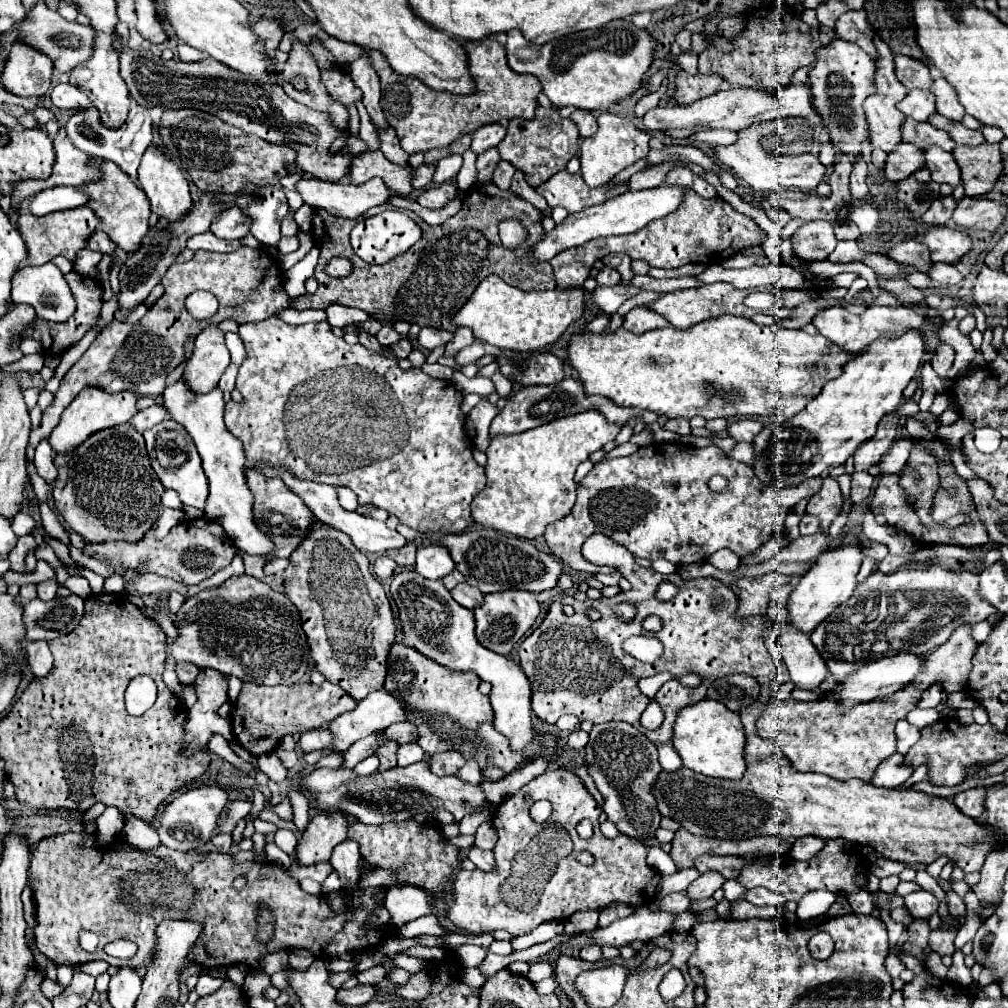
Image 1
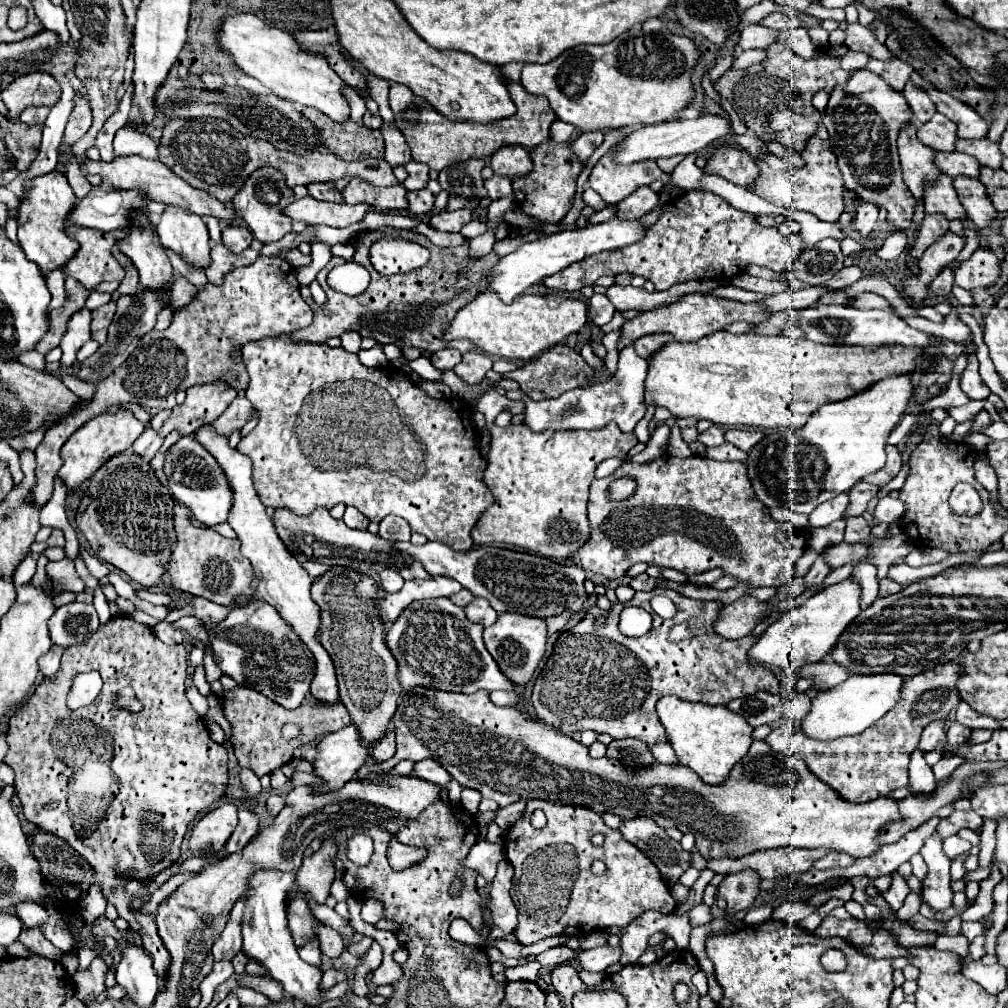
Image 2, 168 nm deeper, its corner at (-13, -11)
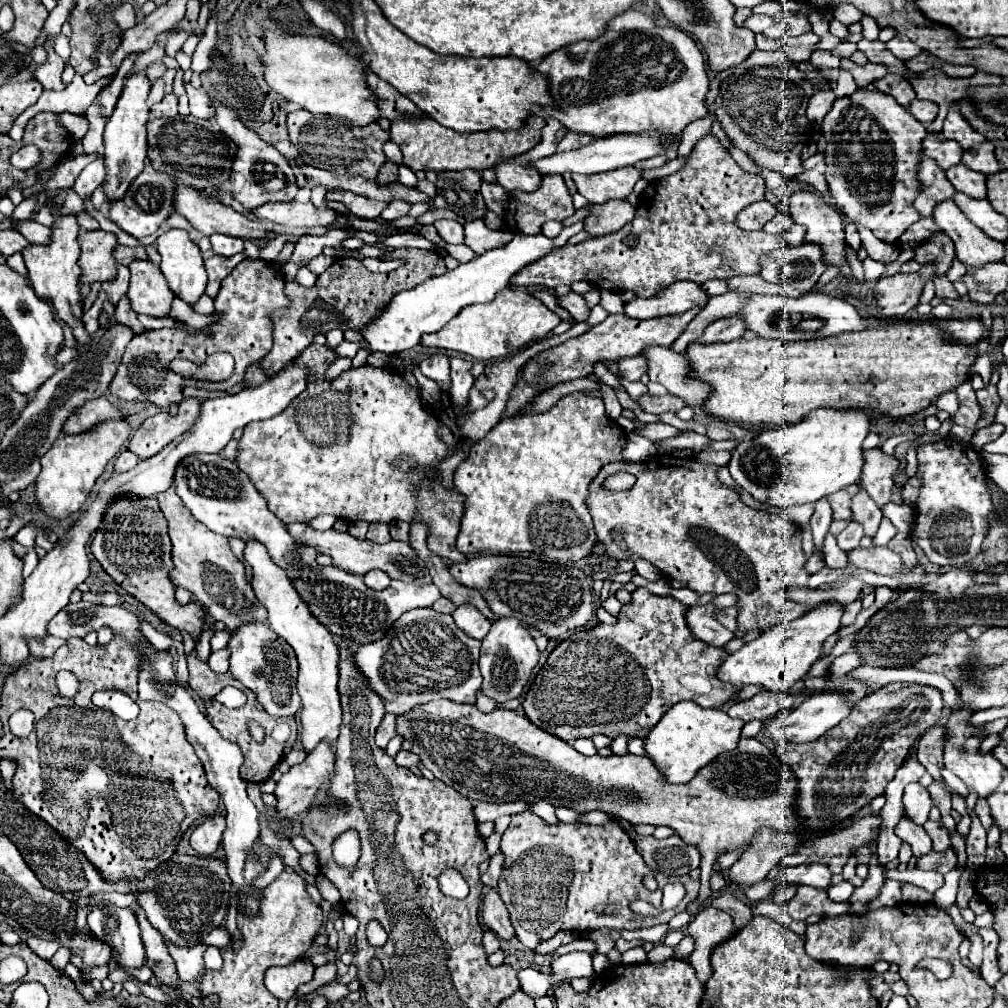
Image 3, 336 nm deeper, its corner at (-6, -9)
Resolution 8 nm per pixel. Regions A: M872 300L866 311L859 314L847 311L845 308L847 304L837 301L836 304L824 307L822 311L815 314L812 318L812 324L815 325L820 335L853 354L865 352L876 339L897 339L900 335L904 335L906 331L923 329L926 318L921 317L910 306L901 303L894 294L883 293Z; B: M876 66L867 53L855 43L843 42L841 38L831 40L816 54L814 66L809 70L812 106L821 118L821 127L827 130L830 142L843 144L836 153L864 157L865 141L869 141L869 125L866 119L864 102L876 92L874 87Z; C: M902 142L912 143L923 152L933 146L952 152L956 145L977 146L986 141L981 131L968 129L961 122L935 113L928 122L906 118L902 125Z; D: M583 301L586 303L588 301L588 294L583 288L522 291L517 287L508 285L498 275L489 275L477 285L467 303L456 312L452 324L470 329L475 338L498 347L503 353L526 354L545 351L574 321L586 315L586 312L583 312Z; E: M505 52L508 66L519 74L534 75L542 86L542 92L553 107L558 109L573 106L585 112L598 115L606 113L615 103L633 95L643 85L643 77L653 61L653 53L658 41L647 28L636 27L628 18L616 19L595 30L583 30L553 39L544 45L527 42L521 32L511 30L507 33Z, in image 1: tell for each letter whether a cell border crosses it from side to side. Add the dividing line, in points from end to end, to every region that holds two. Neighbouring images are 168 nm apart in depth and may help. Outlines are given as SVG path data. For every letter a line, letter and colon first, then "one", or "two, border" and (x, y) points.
A: one
B: one
C: two, border (928, 122), (944, 130), (956, 144)
D: one
E: one

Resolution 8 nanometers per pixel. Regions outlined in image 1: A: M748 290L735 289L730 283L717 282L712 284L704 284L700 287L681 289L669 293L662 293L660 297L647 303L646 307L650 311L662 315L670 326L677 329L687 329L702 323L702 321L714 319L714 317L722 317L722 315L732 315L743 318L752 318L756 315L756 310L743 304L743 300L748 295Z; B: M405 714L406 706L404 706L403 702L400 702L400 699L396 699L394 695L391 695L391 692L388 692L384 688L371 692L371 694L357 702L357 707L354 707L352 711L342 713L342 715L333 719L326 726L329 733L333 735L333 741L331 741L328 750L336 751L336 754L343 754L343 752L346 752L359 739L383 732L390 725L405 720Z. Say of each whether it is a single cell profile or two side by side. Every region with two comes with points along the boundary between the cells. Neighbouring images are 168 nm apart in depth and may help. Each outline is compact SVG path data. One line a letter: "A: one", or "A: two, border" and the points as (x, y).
A: one
B: one

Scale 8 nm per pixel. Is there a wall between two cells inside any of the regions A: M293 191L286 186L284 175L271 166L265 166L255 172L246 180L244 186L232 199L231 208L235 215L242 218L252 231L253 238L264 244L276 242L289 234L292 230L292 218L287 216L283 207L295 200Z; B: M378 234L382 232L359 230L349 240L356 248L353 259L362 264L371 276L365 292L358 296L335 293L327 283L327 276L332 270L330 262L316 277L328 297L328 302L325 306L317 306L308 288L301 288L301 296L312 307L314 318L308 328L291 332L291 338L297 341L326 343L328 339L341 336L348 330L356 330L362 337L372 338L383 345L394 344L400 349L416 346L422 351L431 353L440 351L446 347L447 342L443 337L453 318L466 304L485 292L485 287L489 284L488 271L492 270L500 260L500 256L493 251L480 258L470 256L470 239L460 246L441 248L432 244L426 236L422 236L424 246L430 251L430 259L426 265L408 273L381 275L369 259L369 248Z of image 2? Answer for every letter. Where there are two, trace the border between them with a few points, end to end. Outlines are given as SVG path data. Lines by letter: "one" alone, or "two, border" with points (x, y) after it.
A: one
B: one

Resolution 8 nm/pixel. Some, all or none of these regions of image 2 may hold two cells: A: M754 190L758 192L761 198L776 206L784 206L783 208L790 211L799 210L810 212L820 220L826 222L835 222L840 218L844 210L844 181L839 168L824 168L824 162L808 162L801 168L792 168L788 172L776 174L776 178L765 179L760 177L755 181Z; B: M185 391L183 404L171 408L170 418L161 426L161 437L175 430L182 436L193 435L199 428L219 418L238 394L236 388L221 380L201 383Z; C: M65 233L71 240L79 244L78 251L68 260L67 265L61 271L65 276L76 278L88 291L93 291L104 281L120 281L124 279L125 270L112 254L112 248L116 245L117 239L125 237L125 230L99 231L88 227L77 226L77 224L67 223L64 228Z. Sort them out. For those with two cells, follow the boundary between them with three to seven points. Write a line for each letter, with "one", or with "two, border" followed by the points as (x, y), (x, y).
A: one
B: one
C: one

